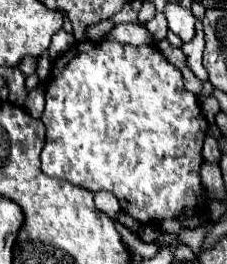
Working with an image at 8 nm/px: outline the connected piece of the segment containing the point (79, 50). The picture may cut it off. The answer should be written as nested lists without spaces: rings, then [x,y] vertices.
[[[79,42],[71,46],[63,56],[55,58],[51,78],[47,82],[45,90],[45,148],[41,150],[41,170],[59,180],[67,180],[71,184],[77,184],[89,192],[99,192],[107,190],[115,194],[115,198],[121,204],[121,210],[127,212],[131,218],[135,218],[141,224],[153,224],[165,218],[177,218],[185,208],[197,208],[205,204],[205,190],[201,186],[201,176],[199,168],[203,164],[203,138],[207,134],[207,120],[201,114],[201,104],[195,94],[187,92],[183,86],[183,76],[181,72],[167,62],[167,58],[161,54],[157,46],[119,46],[119,42]]]

